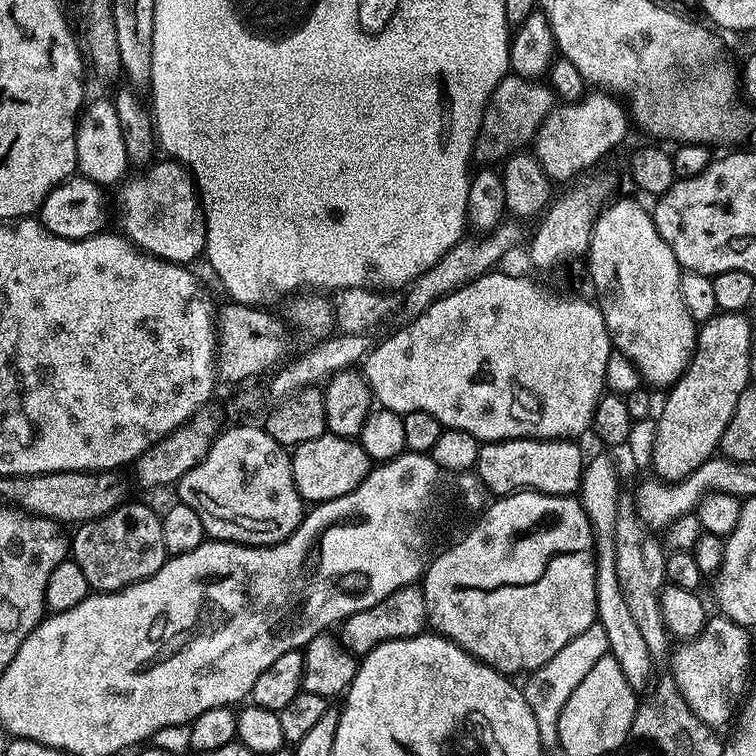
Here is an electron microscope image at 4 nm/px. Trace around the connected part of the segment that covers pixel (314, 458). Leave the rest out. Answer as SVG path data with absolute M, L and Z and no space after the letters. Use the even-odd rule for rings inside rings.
M329 431L318 438L310 438L310 442L302 442L291 449L290 455L294 486L300 499L305 502L323 502L350 494L350 490L358 487L374 467L373 460L368 457L359 439L347 440Z

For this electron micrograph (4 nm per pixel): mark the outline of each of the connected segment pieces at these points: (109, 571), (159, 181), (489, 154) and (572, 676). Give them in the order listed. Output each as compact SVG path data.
M122 502L113 512L107 512L96 520L85 520L70 536L70 556L78 566L82 566L82 574L86 574L89 589L96 592L120 592L131 584L142 582L154 575L168 559L166 541L162 539L161 513L147 508L144 504L128 504Z
M171 158L161 161L161 164L153 163L145 176L137 178L136 184L124 182L117 187L121 188L116 192L116 220L124 227L123 235L141 252L166 260L169 264L188 266L193 263L191 260L204 256L204 210L198 206L191 171Z
M515 74L504 76L502 82L498 82L488 108L484 111L480 133L476 139L475 159L484 160L480 162L500 162L513 152L519 152L525 146L531 145L535 141L536 131L552 113L553 107L554 93L547 83Z
M599 622L591 624L586 630L572 639L551 658L550 662L537 668L531 676L527 686L524 686L523 693L527 704L534 712L534 718L538 724L538 732L541 745L550 750L557 745L558 716L562 712L566 699L574 692L574 687L586 678L587 671L598 662L599 658L609 653L606 642L605 630Z

